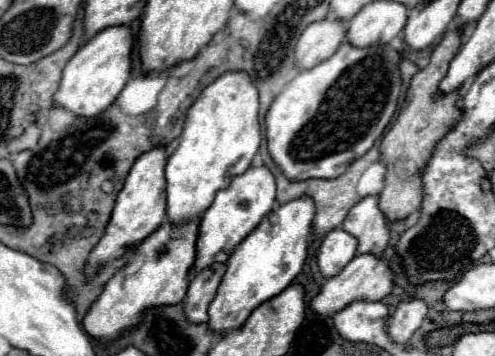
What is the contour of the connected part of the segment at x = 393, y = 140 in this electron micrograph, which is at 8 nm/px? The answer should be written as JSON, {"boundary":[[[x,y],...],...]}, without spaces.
{"boundary":[[[449,30],[441,42],[433,48],[431,52],[431,62],[427,68],[417,72],[411,78],[411,86],[407,90],[405,102],[399,110],[399,116],[395,124],[389,128],[389,132],[383,136],[383,142],[379,146],[381,150],[381,162],[387,164],[387,174],[385,174],[385,186],[383,192],[379,194],[379,208],[387,216],[387,220],[403,220],[411,212],[415,212],[421,206],[421,168],[427,166],[433,146],[437,140],[441,140],[453,122],[461,118],[461,110],[457,108],[457,98],[459,92],[451,94],[441,94],[439,92],[439,82],[445,78],[447,66],[451,58],[457,54],[461,46],[461,32],[459,30]]]}

